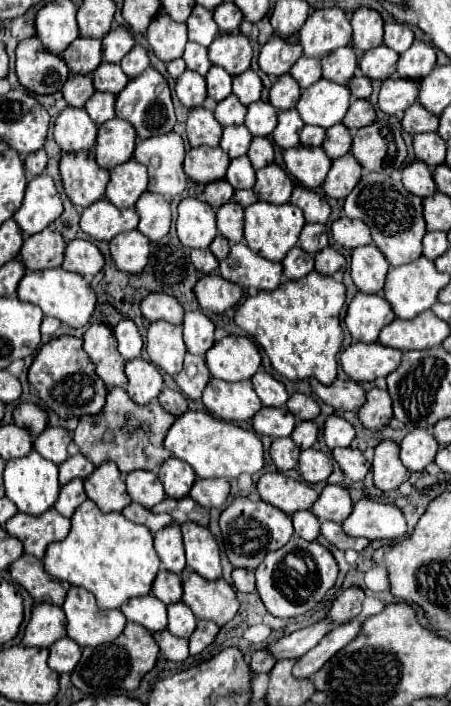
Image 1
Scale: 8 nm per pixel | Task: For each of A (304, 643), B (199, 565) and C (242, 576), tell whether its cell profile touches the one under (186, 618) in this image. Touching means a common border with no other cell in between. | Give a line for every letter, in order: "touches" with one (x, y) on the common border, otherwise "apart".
A: apart
B: apart
C: apart

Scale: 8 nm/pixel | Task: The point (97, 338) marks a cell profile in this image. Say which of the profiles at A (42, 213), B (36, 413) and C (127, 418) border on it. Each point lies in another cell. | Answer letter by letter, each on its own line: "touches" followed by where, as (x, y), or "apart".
A: apart
B: apart
C: touches (116, 386)

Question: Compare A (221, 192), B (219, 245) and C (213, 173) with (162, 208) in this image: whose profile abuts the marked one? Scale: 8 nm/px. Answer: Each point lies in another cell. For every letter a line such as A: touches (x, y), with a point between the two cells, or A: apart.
A: apart
B: apart
C: apart

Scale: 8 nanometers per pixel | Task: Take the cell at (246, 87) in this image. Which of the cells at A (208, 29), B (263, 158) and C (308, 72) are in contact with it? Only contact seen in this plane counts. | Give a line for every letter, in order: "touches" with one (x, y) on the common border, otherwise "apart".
A: apart
B: apart
C: apart

